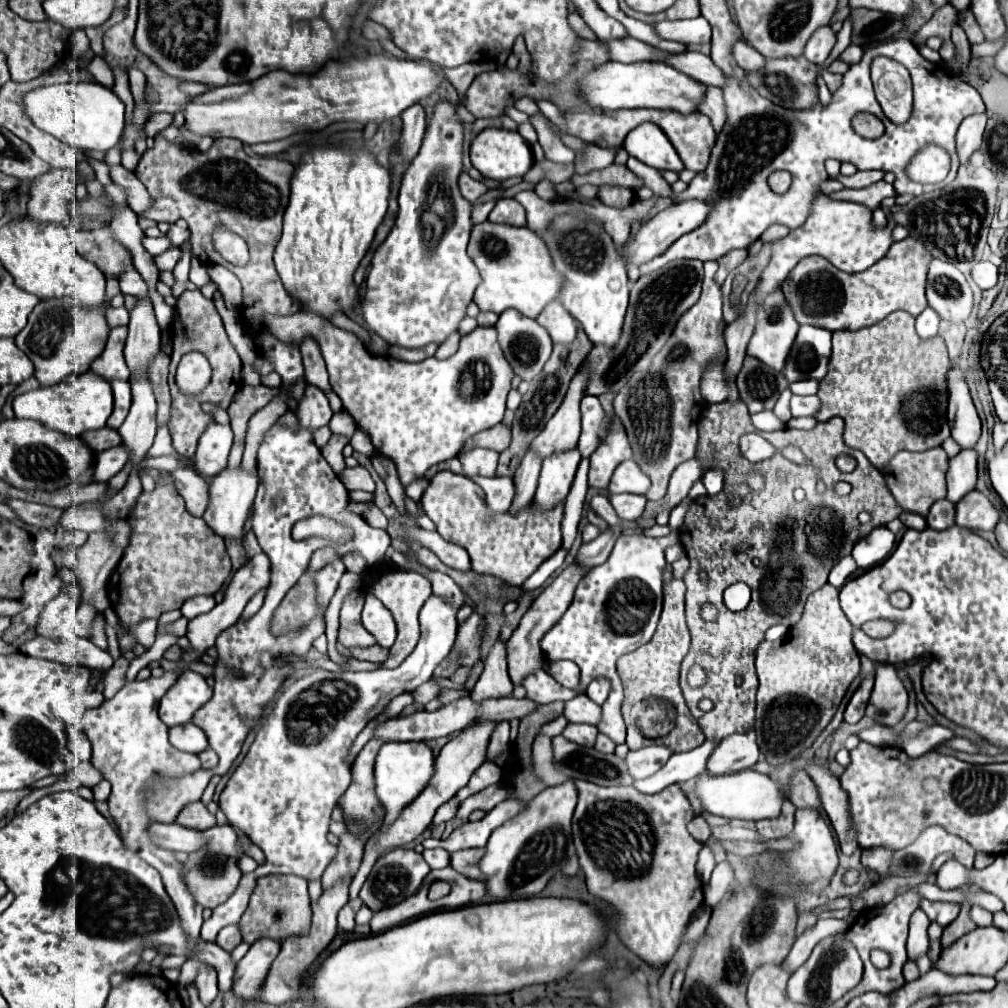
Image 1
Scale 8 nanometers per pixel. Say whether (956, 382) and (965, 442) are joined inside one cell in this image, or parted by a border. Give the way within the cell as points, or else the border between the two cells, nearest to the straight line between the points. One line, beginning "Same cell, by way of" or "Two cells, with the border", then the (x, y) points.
Same cell, by way of (962, 412)

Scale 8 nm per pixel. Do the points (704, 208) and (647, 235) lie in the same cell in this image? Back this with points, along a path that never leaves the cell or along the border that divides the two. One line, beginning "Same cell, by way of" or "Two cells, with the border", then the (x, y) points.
Same cell, by way of (647, 233)

